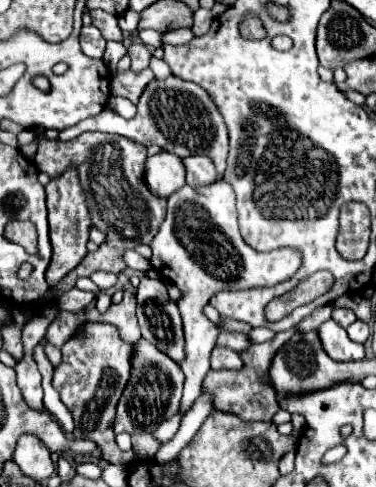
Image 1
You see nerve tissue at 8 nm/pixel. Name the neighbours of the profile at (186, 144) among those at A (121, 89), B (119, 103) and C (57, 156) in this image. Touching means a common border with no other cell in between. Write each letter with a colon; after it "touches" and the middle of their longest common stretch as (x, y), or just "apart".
A: touches (142, 90)
B: touches (121, 115)
C: touches (104, 132)

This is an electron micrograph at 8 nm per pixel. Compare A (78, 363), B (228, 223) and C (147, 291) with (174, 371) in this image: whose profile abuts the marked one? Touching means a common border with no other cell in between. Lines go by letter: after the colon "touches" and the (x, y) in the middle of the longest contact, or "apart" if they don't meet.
A: touches (123, 391)
B: touches (183, 386)
C: touches (160, 350)

